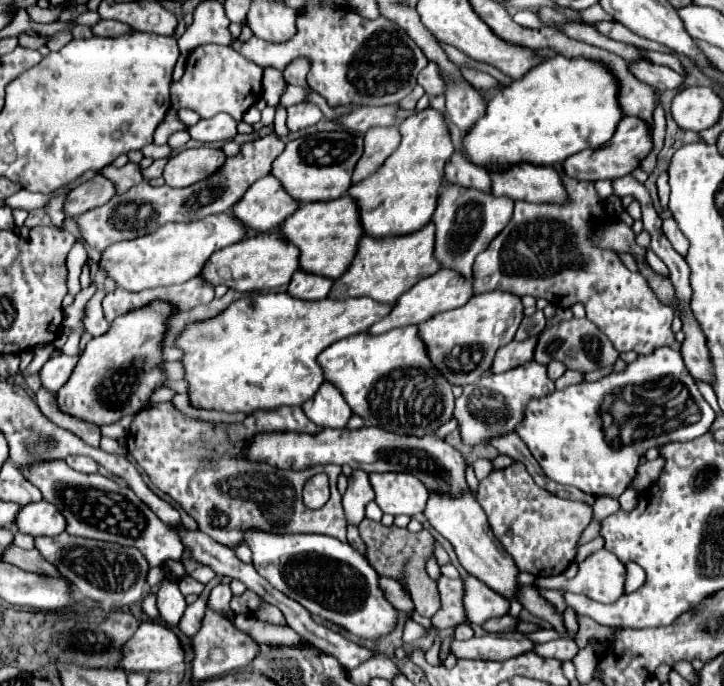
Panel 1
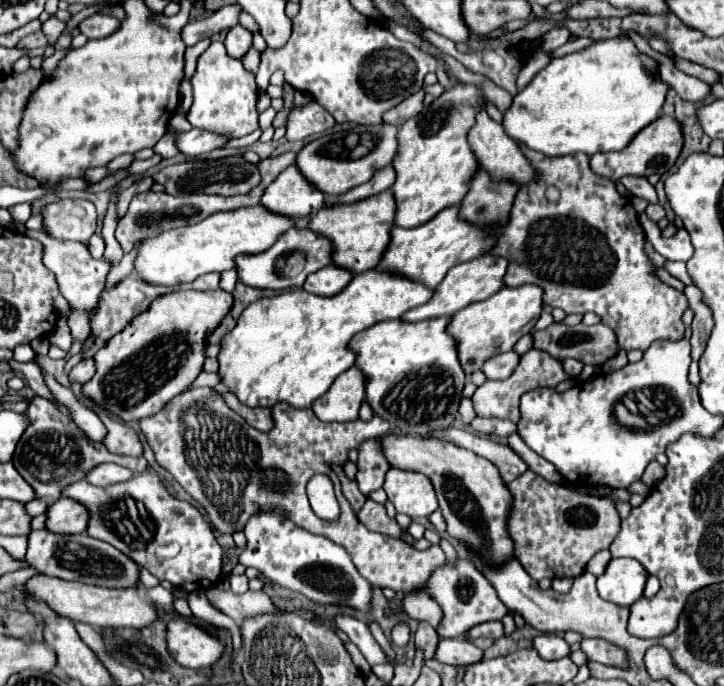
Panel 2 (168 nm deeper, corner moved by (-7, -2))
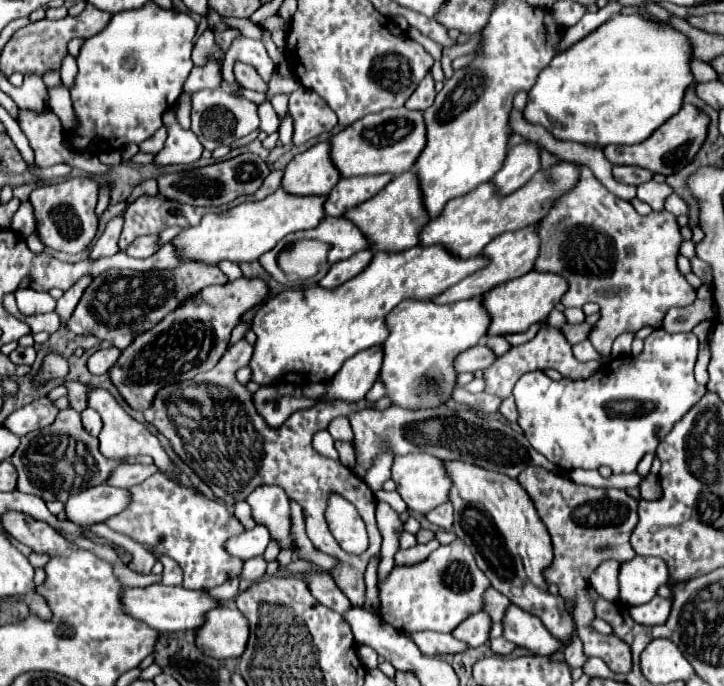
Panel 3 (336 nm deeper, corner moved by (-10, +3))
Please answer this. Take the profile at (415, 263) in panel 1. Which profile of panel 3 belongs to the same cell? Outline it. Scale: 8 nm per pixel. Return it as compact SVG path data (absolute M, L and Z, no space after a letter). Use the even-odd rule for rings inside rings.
M558 162L548 170L536 172L526 186L522 186L512 194L496 194L498 188L492 182L480 184L464 198L448 202L442 214L424 226L420 234L420 244L422 246L444 244L444 248L448 248L452 254L460 258L476 256L496 236L540 222L552 210L556 200L568 194L578 184L578 178L580 178L580 166L576 166L574 162Z

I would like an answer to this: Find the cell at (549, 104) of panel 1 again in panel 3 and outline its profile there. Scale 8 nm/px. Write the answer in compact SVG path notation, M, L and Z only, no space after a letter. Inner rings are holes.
M616 14L586 38L560 52L540 74L528 92L524 118L542 124L560 140L608 144L640 144L680 108L686 88L694 82L690 62L694 60L692 42L666 22L654 22L644 16Z

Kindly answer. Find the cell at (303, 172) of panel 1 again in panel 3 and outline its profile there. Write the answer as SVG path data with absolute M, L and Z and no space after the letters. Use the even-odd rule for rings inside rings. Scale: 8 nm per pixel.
M386 108L378 114L368 114L356 120L352 126L330 138L332 160L342 177L379 174L404 174L412 170L420 152L426 146L426 126L422 110Z

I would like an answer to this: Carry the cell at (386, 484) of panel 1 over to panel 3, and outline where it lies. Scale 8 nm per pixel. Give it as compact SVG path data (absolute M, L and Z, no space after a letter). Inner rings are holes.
M430 454L396 456L394 466L392 466L392 480L396 482L396 490L402 496L402 500L408 504L408 508L420 514L428 514L436 506L448 502L448 494L452 488L452 480L446 474L444 462Z

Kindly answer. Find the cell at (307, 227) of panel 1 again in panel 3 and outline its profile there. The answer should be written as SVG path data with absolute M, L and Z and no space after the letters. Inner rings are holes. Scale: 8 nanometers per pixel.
M414 170L394 176L374 198L348 210L344 214L352 220L372 242L374 252L402 252L420 244L420 230L430 222L428 210L424 206L424 194L420 190L420 180Z

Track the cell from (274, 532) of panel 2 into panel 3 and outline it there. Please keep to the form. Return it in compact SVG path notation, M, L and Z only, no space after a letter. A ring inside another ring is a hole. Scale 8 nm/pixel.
M258 486L248 498L256 524L264 524L270 530L272 540L282 548L292 548L290 538L290 498L280 486Z

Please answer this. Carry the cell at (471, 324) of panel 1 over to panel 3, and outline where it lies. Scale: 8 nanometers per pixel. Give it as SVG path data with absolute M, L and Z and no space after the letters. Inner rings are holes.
M530 270L528 274L516 280L510 280L506 284L492 288L484 296L484 306L486 310L490 310L490 316L492 316L490 330L484 336L484 340L490 336L518 334L528 330L536 322L544 322L548 314L554 310L554 306L560 302L560 298L566 294L566 290L568 290L568 282L564 276L554 272L538 272L538 270Z

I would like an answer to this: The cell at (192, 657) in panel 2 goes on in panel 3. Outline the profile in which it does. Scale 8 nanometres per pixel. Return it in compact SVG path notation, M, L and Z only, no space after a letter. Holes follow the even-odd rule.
M236 608L212 610L208 622L196 634L196 642L200 642L204 654L212 654L212 658L238 658L248 644L248 618Z

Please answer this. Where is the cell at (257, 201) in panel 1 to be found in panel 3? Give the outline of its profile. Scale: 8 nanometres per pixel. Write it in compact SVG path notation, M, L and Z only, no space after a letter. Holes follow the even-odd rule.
M320 142L316 146L312 146L310 150L306 150L304 154L294 156L294 160L286 166L284 170L284 178L282 178L282 188L288 190L290 194L330 194L330 190L340 182L342 174L338 172L338 168L334 166L332 158L330 158L330 142Z

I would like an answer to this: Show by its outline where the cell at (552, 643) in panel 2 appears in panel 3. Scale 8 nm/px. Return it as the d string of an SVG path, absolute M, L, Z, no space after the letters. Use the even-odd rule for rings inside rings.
M514 604L506 608L502 624L504 624L502 636L514 642L516 646L526 648L532 654L550 656L562 650L560 642L556 642L556 638L550 638L548 630L544 630L544 624L534 614L528 614Z

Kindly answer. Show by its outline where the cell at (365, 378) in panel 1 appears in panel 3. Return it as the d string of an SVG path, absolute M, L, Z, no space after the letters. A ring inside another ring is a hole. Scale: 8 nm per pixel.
M482 298L458 300L454 304L434 304L432 300L404 300L388 314L390 336L384 342L384 364L380 380L386 384L386 392L394 404L404 408L436 408L444 398L450 398L456 388L456 372L452 362L460 350L476 346L486 336L490 326L490 314L480 302Z

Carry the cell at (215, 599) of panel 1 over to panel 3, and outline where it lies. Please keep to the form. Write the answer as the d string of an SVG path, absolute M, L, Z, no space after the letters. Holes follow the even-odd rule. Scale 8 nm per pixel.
M256 556L256 558L250 558L246 560L244 564L244 570L240 574L240 580L248 580L248 582L258 582L266 572L266 560L264 556Z

